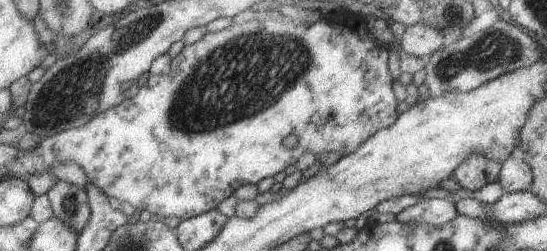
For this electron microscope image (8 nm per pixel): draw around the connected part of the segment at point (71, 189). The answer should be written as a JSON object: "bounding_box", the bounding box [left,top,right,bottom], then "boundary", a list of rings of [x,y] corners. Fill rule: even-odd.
{"bounding_box":[48,181,93,234],"boundary":[[[59,181],[48,194],[51,197],[55,216],[79,234],[89,226],[93,211],[87,189]]]}

